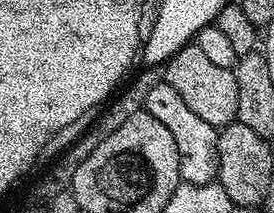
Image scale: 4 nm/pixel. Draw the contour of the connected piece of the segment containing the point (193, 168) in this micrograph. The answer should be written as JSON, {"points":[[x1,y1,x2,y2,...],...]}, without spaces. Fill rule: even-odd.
{"points":[[160,81,157,85,153,85,143,105,148,113,157,117,157,121,161,121,161,125,165,125,165,129,169,129,169,133,173,133,179,158,180,180,193,185,214,184,219,178,219,154,217,153,219,131,213,125,209,125,209,121,197,117,197,113,193,113,193,109,189,109,189,105,181,101,173,85,168,83]]}

